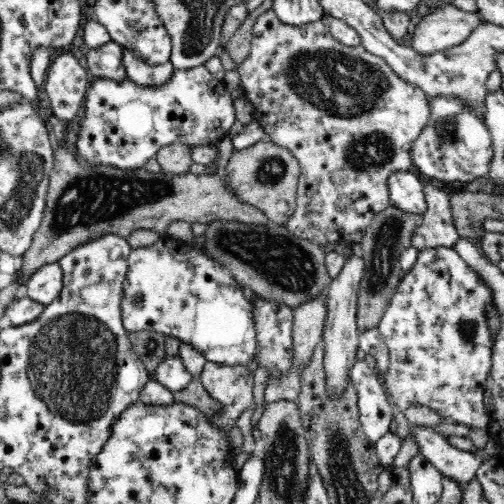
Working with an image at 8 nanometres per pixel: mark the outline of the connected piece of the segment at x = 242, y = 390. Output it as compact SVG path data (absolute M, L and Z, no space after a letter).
M208 360L199 378L208 394L223 406L221 413L208 416L209 422L228 433L240 415L254 404L254 373L240 364L226 366Z

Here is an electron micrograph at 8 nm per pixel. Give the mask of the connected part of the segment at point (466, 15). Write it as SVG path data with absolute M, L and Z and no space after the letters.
M440 4L440 6L430 10L416 24L414 34L412 34L411 47L418 54L430 56L434 52L442 52L446 48L452 48L452 46L458 46L458 44L465 42L480 24L482 24L482 18L478 12L464 12L454 5Z

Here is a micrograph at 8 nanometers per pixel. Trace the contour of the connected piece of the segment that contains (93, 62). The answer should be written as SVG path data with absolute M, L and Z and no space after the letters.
M108 42L98 48L89 48L86 54L89 74L106 80L126 80L128 77L122 63L122 47L116 42Z

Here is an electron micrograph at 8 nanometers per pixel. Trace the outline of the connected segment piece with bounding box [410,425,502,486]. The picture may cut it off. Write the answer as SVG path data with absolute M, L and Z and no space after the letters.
M410 425L410 428L418 444L419 454L440 470L442 476L463 486L476 477L477 470L486 456L502 451L502 447L495 445L492 440L482 451L465 451L450 444L438 429L422 425Z

